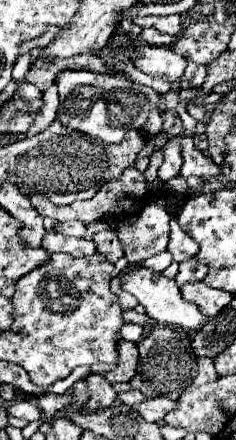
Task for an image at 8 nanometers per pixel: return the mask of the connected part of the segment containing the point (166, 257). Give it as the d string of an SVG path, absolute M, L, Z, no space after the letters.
M166 250L157 255L157 260L144 260L140 265L151 268L155 272L163 272L172 262L173 257L171 253Z

